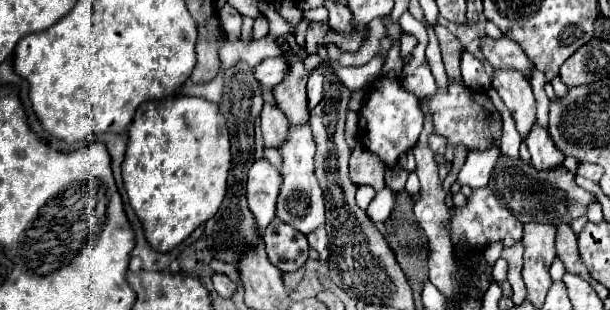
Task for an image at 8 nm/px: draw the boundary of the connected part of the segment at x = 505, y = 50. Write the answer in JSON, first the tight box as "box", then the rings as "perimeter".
{"box":[481,36,533,76],"perimeter":[[[483,36],[481,52],[493,68],[515,68],[515,70],[521,70],[525,76],[529,76],[529,70],[533,68],[531,60],[521,50],[521,46],[515,40],[505,38],[505,36],[497,38],[497,40]]]}

